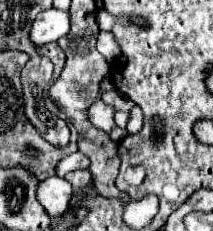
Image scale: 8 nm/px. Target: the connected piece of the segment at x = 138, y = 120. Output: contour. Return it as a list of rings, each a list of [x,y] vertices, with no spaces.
[[[134,106],[134,108],[130,110],[130,120],[128,120],[128,126],[126,126],[128,134],[138,134],[138,132],[140,132],[140,128],[142,128],[142,124],[144,124],[142,110],[140,110],[138,106]]]

